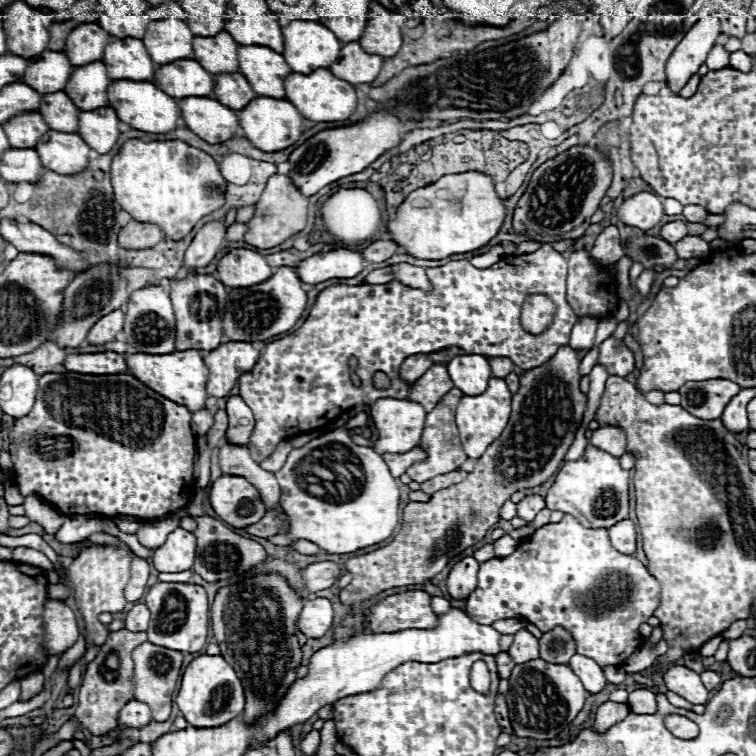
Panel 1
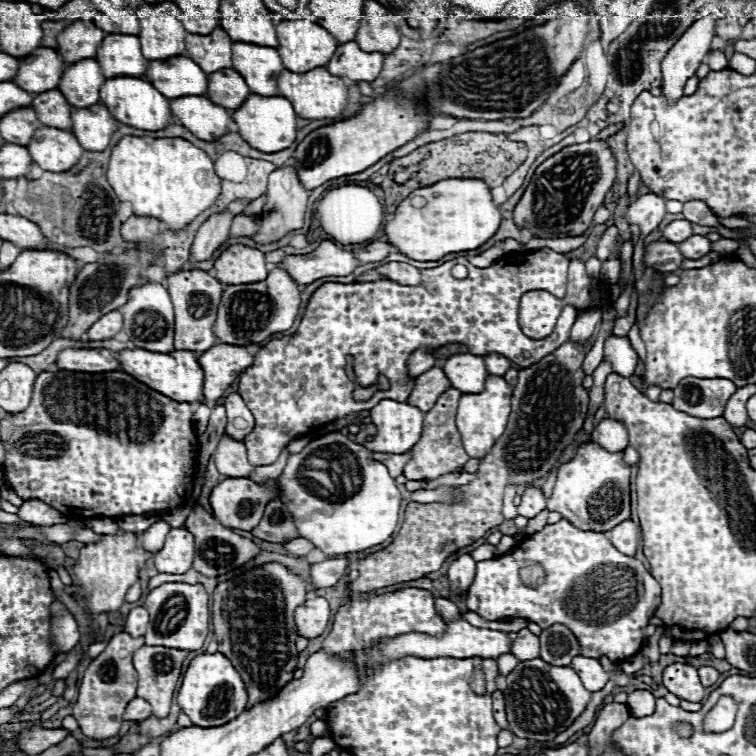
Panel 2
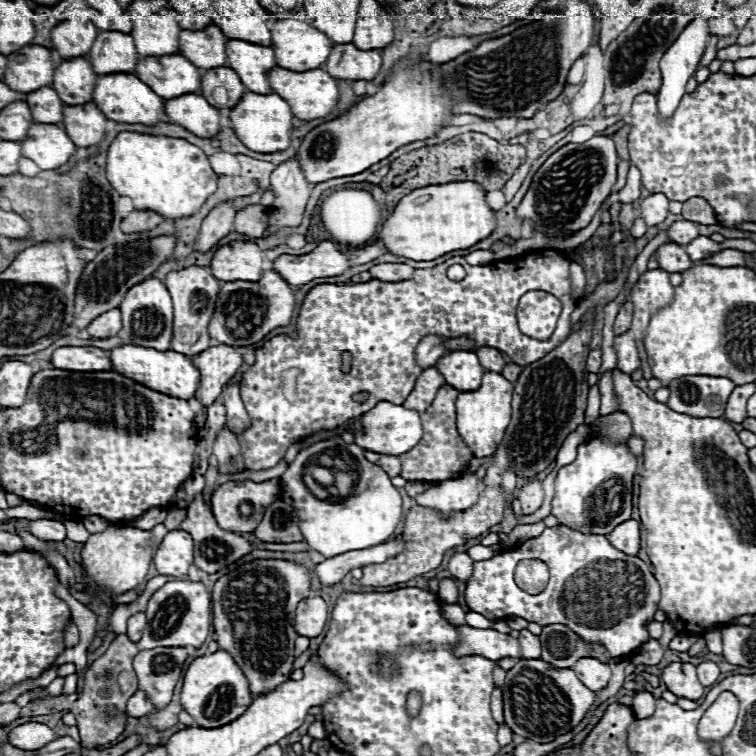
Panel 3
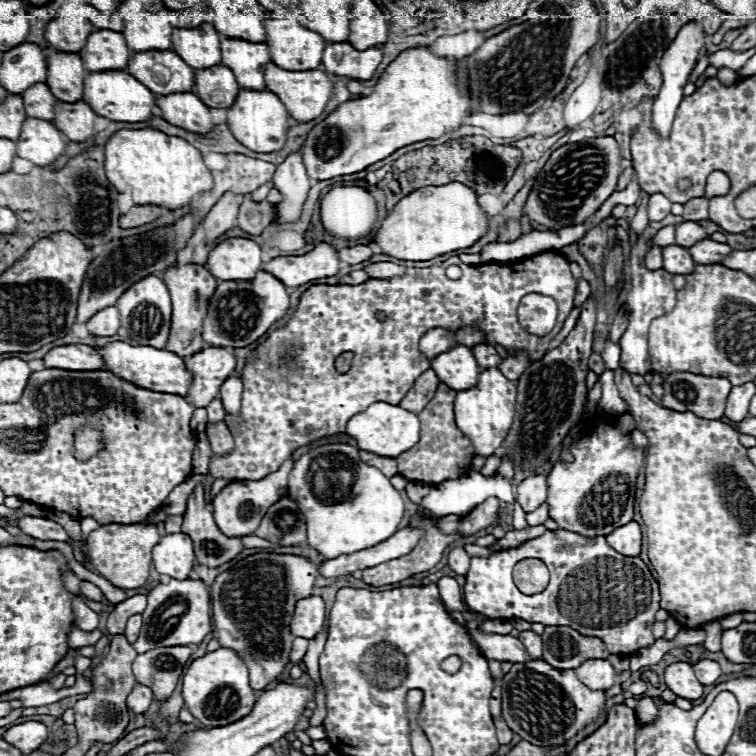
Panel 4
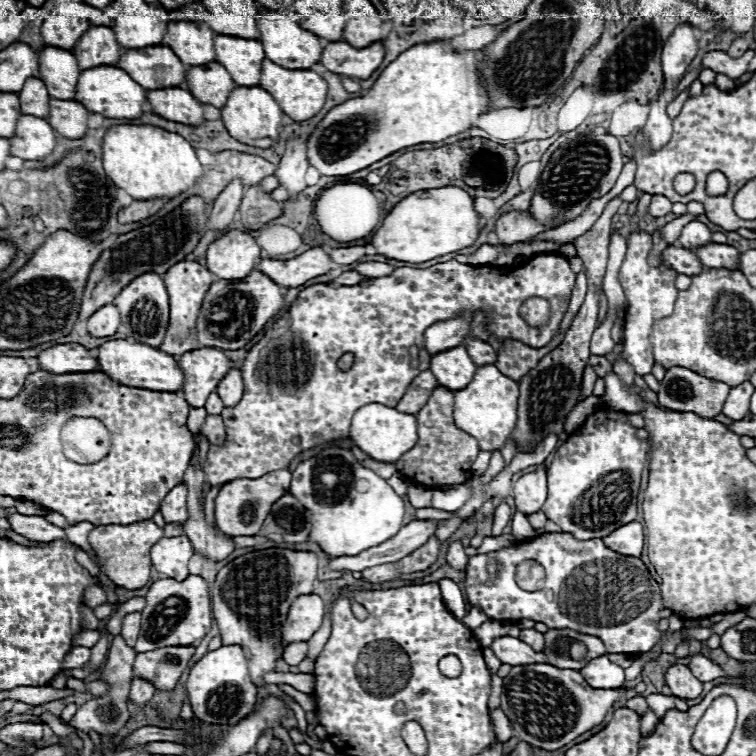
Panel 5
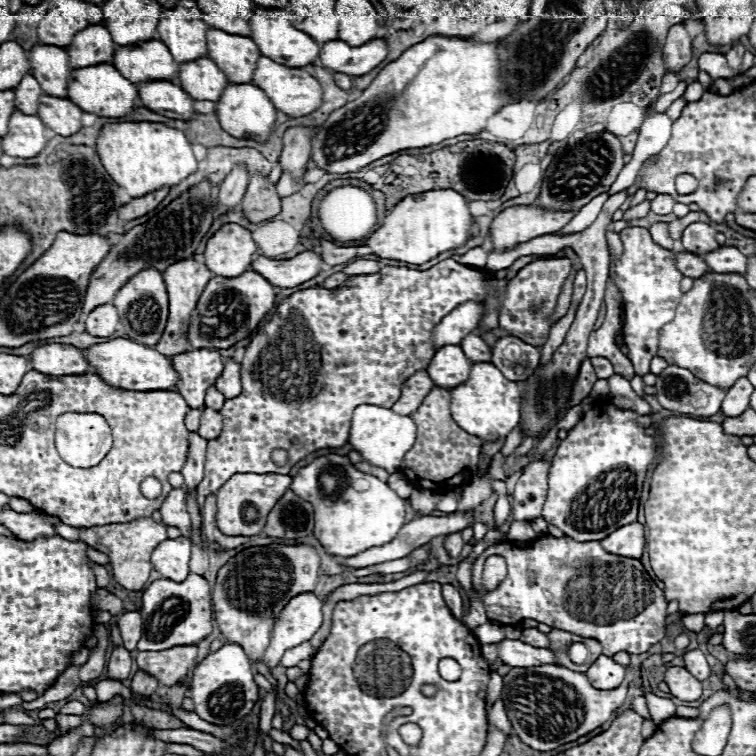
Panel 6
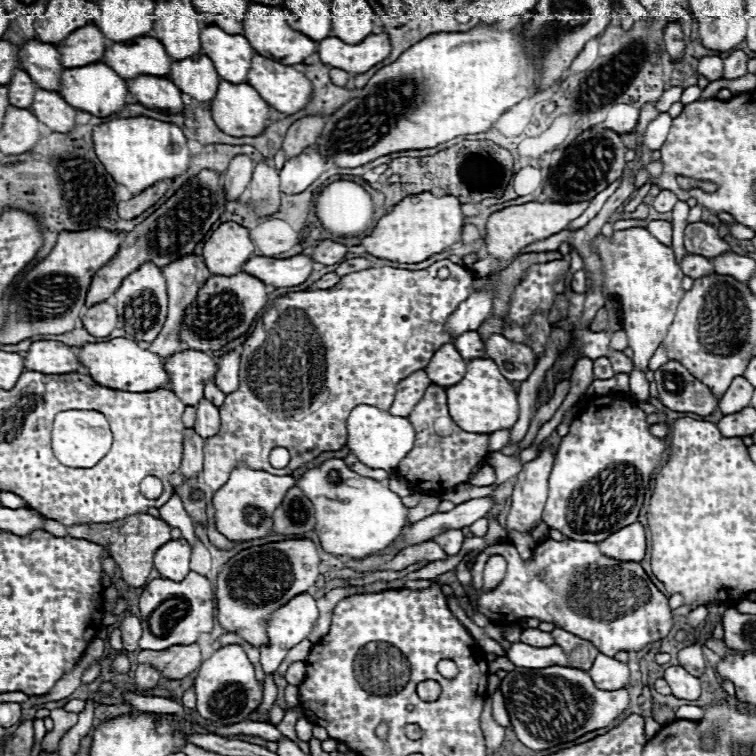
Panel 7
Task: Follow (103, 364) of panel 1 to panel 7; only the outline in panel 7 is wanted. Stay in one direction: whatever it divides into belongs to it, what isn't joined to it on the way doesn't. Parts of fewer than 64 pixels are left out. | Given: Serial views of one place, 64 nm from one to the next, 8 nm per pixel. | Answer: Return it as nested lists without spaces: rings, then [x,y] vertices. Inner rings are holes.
[[[32,342],[24,354],[24,368],[42,374],[68,374],[82,370],[72,348],[62,342]]]

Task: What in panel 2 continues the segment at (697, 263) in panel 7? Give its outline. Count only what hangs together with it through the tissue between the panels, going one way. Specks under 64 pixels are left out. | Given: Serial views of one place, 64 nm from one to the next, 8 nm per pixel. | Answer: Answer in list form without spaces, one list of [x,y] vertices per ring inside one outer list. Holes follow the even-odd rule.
[[[650,242],[646,246],[644,262],[646,266],[652,266],[656,272],[676,272],[682,268],[682,262],[686,258],[682,256],[678,244],[674,242]]]

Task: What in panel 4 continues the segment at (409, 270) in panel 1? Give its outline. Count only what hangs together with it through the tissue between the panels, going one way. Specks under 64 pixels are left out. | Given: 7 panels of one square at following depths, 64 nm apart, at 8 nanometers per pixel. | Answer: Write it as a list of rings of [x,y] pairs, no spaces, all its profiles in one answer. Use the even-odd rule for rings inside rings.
[[[376,262],[376,264],[368,264],[362,268],[370,278],[394,278],[400,276],[406,268],[392,264],[392,262]]]

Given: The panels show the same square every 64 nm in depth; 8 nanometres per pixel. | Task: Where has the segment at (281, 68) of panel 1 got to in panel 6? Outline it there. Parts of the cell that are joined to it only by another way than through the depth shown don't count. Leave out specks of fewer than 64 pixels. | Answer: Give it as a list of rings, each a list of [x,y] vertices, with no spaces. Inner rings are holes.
[[[210,28],[206,32],[208,58],[224,72],[232,84],[250,84],[260,58],[258,46],[248,36],[226,34],[222,30]]]

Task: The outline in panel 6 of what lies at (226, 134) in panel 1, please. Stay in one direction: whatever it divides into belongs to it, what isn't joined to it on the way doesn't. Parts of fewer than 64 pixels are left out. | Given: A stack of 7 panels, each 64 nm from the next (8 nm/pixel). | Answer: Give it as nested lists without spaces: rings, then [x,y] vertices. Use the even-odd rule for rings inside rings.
[[[152,80],[138,84],[138,96],[148,110],[166,112],[172,110],[172,118],[190,120],[194,114],[192,98],[176,84],[166,80]]]

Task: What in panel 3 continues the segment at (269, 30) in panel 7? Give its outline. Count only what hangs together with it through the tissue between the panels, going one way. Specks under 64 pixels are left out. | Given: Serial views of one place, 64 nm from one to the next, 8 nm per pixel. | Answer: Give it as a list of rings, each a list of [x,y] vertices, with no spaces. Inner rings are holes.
[[[296,18],[274,20],[268,24],[268,28],[272,34],[276,64],[280,68],[292,68],[294,72],[320,68],[334,46],[324,32]]]

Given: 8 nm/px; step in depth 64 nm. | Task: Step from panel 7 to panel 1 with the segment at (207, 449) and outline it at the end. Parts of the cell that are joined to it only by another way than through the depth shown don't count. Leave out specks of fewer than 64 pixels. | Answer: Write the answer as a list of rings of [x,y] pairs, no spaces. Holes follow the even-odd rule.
[[[544,244],[542,248],[538,248],[536,252],[530,252],[530,254],[522,254],[522,256],[504,256],[500,262],[496,262],[496,264],[490,266],[490,268],[476,268],[476,266],[472,266],[468,260],[452,260],[452,262],[440,266],[440,268],[428,268],[428,280],[430,280],[430,284],[432,284],[432,290],[430,290],[430,292],[422,292],[422,290],[418,290],[418,288],[404,286],[404,284],[400,284],[398,280],[392,280],[392,282],[386,282],[386,284],[358,284],[358,286],[334,284],[334,286],[324,288],[324,290],[316,296],[316,302],[314,302],[314,306],[312,306],[312,310],[310,310],[306,322],[304,322],[294,334],[266,344],[266,348],[262,350],[260,360],[254,364],[254,368],[248,370],[248,372],[244,372],[244,376],[240,376],[240,380],[238,380],[238,384],[240,384],[240,396],[242,396],[242,400],[252,408],[252,412],[254,412],[254,416],[256,416],[256,426],[254,426],[254,432],[252,432],[252,436],[250,436],[250,442],[248,442],[248,448],[250,448],[252,458],[254,458],[256,462],[262,462],[262,460],[270,458],[270,456],[274,454],[276,446],[278,446],[280,442],[284,442],[284,440],[292,440],[292,438],[296,436],[296,432],[308,432],[308,430],[312,430],[312,428],[324,426],[328,420],[332,420],[332,418],[336,418],[336,416],[348,412],[350,408],[356,408],[356,406],[362,406],[362,404],[364,404],[364,406],[372,406],[372,404],[374,404],[376,400],[380,400],[380,398],[398,398],[398,400],[408,398],[408,390],[402,390],[400,366],[402,366],[402,362],[404,362],[408,356],[412,356],[412,354],[432,354],[432,352],[438,352],[438,350],[442,350],[442,348],[458,346],[458,348],[466,350],[468,354],[482,354],[482,356],[488,356],[488,358],[490,358],[490,356],[504,356],[504,358],[510,358],[510,360],[512,360],[518,368],[522,368],[522,370],[530,370],[530,368],[536,368],[536,366],[544,364],[548,358],[552,358],[552,356],[556,354],[556,350],[558,350],[560,346],[566,346],[566,342],[568,342],[568,338],[570,338],[572,326],[580,320],[580,318],[572,312],[572,308],[568,306],[568,302],[566,302],[566,270],[568,270],[566,258],[564,258],[560,252],[556,252],[550,244]],[[528,294],[548,294],[548,296],[556,302],[556,306],[558,306],[558,312],[556,312],[556,316],[554,316],[552,326],[550,326],[544,334],[540,334],[540,336],[532,336],[532,334],[524,332],[522,326],[520,326],[520,310],[522,310],[522,302],[524,302],[524,298],[526,298]],[[350,356],[354,356],[354,358],[358,360],[356,372],[358,372],[358,376],[360,376],[360,380],[362,380],[360,396],[364,396],[364,398],[358,398],[358,388],[356,388],[356,386],[352,384],[352,380],[350,380],[350,368],[348,368],[348,358],[350,358]],[[378,370],[380,370],[380,372],[386,372],[388,378],[392,380],[390,390],[376,390],[376,388],[374,388],[372,380],[374,380],[374,374],[376,374]]]

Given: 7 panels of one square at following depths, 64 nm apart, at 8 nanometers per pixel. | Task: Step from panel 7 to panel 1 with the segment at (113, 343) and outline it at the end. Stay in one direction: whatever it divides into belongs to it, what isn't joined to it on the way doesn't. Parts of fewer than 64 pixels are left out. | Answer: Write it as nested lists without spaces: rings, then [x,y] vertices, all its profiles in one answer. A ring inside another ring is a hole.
[[[182,350],[172,354],[126,354],[126,364],[132,376],[136,376],[140,382],[144,382],[148,388],[156,390],[164,398],[188,406],[192,412],[206,408],[206,380],[208,370],[202,362],[202,354],[198,350]]]

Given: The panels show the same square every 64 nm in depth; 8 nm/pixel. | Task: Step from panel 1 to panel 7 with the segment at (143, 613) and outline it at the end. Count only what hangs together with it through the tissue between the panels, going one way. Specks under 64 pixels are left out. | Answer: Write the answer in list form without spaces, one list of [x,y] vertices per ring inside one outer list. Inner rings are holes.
[[[126,616],[120,622],[120,630],[122,630],[122,644],[126,652],[134,652],[138,648],[138,640],[142,636],[142,626],[140,620],[136,616]]]

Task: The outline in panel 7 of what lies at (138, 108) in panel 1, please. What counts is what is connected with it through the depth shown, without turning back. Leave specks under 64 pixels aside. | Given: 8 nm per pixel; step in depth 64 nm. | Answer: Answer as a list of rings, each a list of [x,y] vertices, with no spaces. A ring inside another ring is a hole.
[[[104,62],[88,64],[84,68],[64,68],[60,74],[60,96],[74,108],[88,112],[92,116],[110,116],[128,104],[128,86],[126,80],[120,78],[110,66]]]

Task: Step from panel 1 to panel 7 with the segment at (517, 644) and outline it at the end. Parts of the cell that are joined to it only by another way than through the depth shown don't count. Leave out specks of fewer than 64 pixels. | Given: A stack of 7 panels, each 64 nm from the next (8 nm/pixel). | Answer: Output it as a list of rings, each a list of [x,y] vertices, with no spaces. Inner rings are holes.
[[[526,628],[520,636],[520,642],[524,644],[532,644],[536,648],[546,648],[552,646],[552,634],[550,632],[542,632],[538,628]]]

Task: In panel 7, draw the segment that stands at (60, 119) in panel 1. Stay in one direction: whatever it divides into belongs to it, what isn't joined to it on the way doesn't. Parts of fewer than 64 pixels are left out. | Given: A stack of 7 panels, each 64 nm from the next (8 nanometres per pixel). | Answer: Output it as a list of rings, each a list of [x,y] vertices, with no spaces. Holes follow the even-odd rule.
[[[14,70],[12,80],[8,84],[8,100],[12,106],[18,108],[30,108],[32,96],[34,96],[36,84],[30,80],[30,76],[24,70]]]

